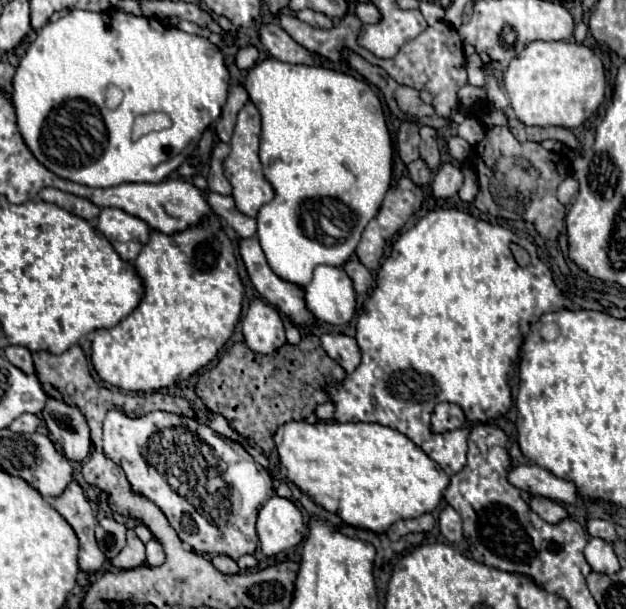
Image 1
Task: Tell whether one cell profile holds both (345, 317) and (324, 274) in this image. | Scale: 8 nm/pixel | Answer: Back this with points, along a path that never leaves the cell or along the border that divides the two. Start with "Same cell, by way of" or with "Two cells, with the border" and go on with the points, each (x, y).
Same cell, by way of (346, 315)

